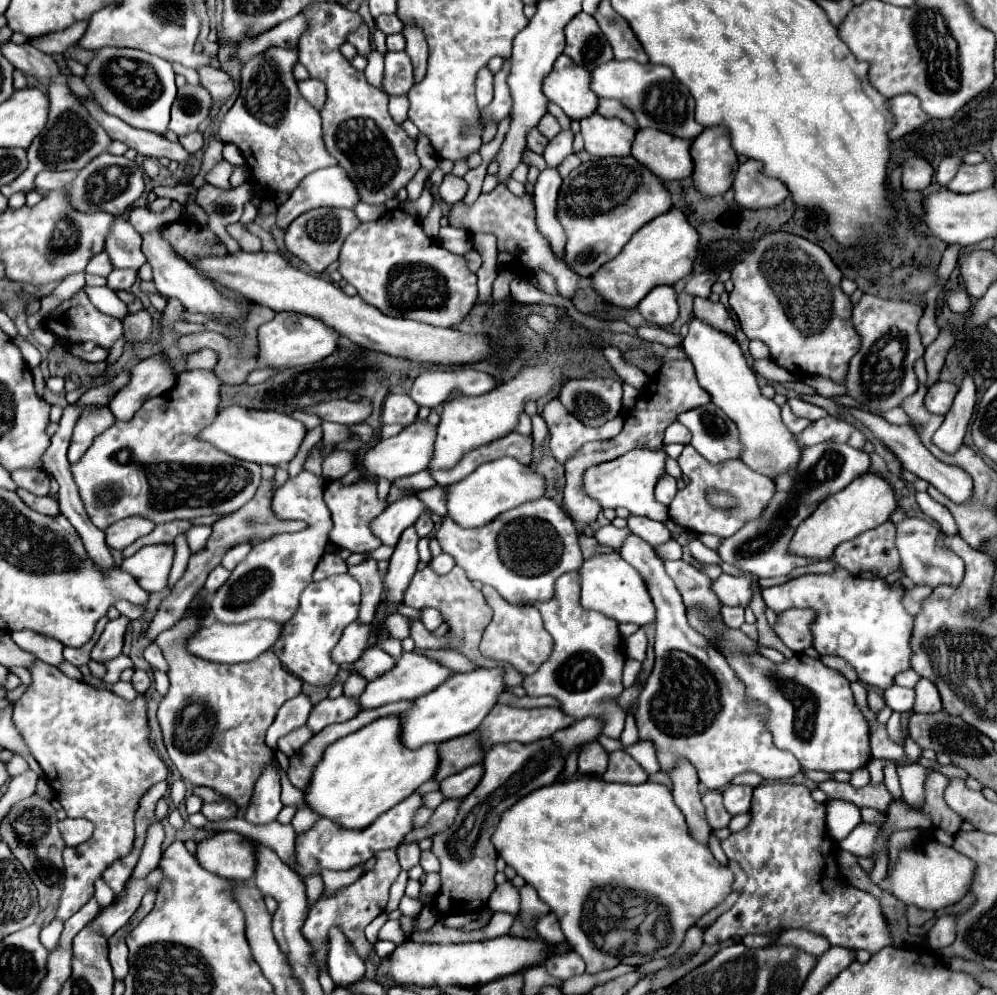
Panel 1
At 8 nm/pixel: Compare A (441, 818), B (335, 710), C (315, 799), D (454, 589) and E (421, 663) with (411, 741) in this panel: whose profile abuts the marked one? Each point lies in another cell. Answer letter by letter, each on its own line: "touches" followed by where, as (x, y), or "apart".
A: apart
B: apart
C: touches (403, 743)
D: touches (499, 668)
E: touches (433, 689)

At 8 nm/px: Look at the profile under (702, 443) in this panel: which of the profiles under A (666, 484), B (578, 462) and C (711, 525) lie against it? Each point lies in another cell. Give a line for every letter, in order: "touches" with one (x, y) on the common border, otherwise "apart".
A: apart
B: touches (692, 408)
C: touches (707, 459)

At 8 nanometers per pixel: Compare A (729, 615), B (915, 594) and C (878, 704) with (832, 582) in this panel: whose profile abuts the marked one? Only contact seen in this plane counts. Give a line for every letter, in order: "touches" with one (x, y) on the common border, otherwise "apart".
A: apart
B: touches (905, 606)
C: touches (875, 688)

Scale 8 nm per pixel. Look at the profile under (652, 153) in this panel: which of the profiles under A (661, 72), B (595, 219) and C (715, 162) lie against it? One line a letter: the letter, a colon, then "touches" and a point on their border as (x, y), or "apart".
A: touches (665, 132)
B: touches (647, 167)
C: touches (691, 159)

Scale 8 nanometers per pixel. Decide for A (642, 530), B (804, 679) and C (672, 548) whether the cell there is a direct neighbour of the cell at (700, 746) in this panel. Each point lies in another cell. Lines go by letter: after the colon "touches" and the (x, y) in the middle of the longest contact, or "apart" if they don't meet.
A: touches (643, 540)
B: touches (765, 715)
C: touches (657, 554)

